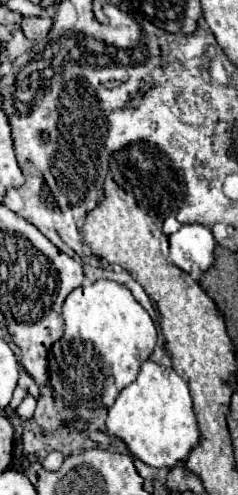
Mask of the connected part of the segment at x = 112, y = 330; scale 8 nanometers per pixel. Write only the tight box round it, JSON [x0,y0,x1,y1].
[50,281,156,407]

